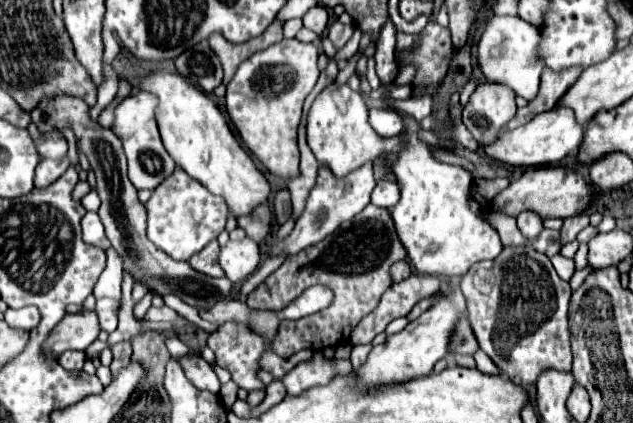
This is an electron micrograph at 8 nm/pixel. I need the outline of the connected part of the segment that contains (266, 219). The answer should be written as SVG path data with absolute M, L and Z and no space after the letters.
M261 204L253 212L249 212L249 216L239 216L237 224L247 232L249 238L253 238L255 242L261 242L269 232L271 208L267 204Z

